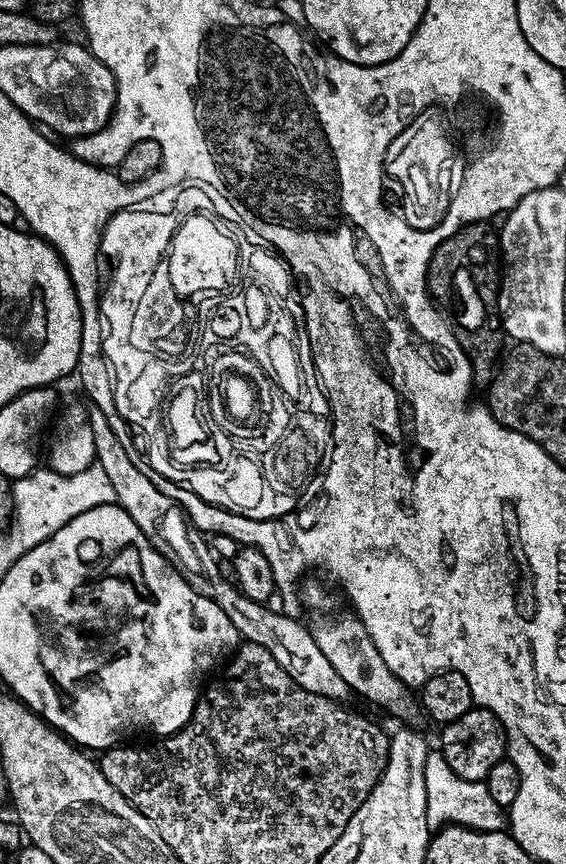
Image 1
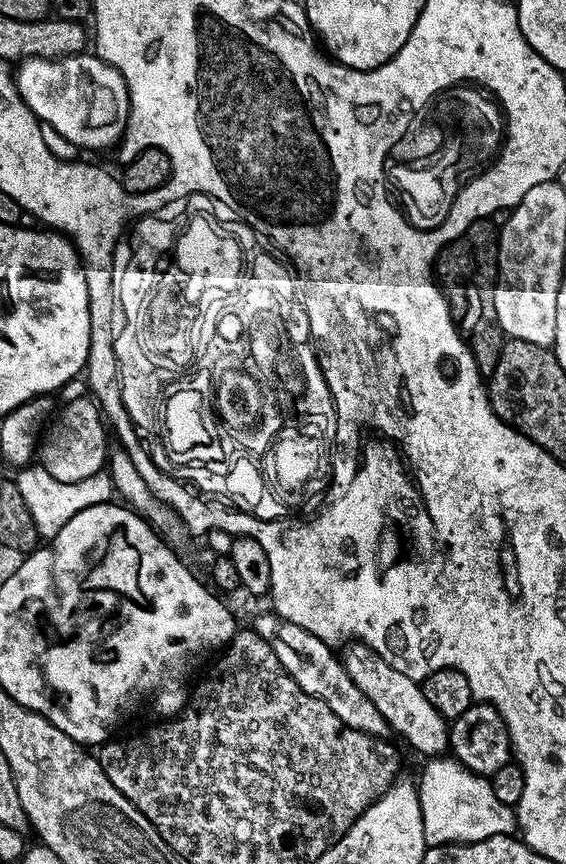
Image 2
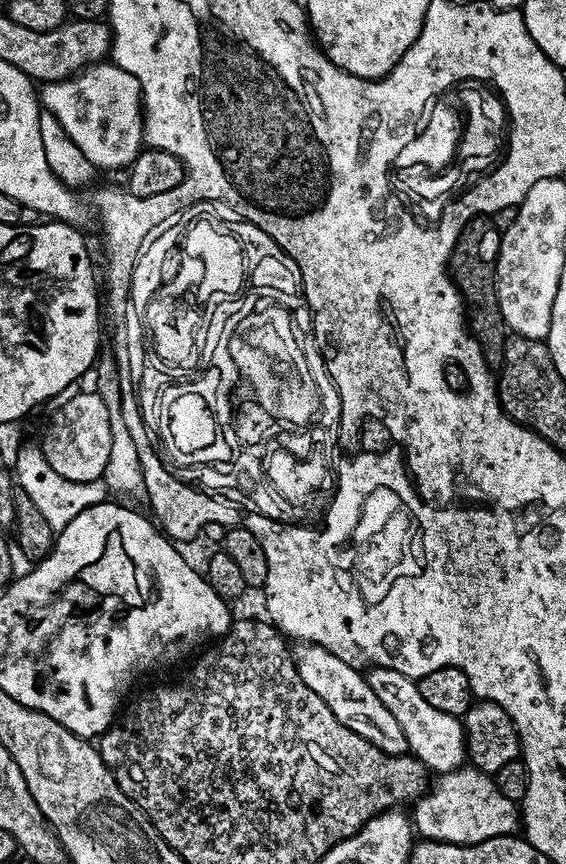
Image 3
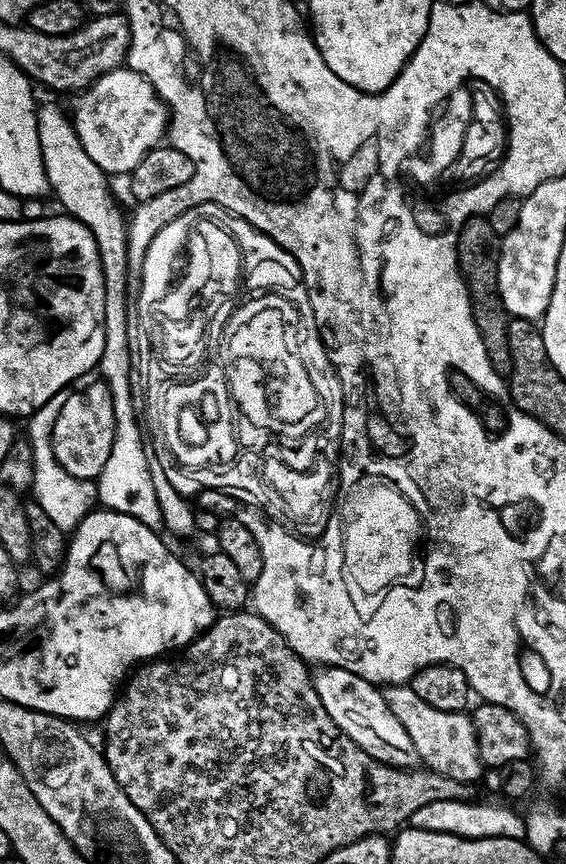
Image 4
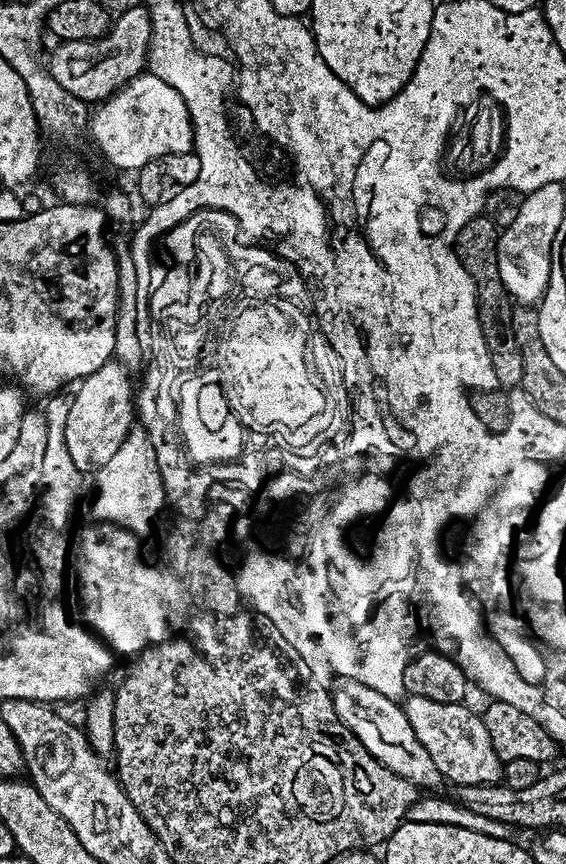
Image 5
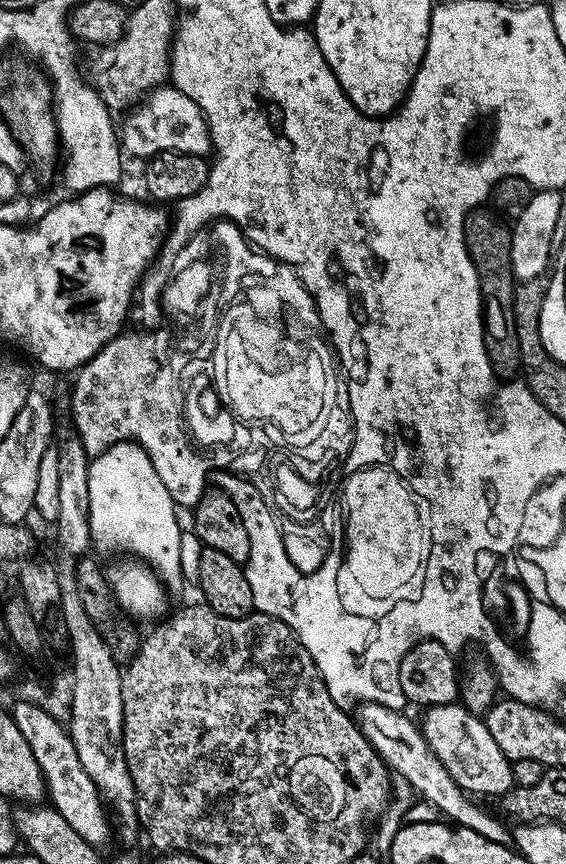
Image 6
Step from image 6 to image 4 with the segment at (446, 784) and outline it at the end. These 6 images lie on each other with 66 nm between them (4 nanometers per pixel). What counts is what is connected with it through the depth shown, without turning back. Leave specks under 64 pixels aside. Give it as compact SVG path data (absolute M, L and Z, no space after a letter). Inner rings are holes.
M327 666L321 667L313 675L312 684L316 687L322 706L326 706L326 714L330 714L338 730L342 730L342 734L346 734L350 742L356 743L360 740L357 744L360 749L366 750L376 761L390 765L392 768L412 768L419 765L420 759L414 742L389 709L377 685L350 670Z

